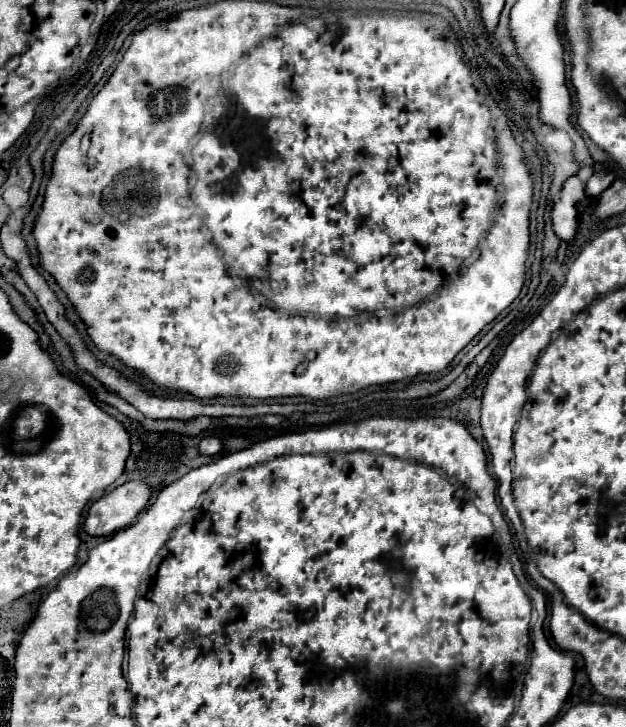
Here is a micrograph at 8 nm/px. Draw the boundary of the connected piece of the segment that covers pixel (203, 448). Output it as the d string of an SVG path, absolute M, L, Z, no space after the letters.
M204 437L200 441L200 453L202 455L218 455L222 451L222 441L218 437Z

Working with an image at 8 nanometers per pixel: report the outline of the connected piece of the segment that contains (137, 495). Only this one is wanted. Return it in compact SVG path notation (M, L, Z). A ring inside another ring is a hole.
M144 481L124 483L102 499L94 501L84 521L88 535L110 535L128 527L150 501L150 487Z

